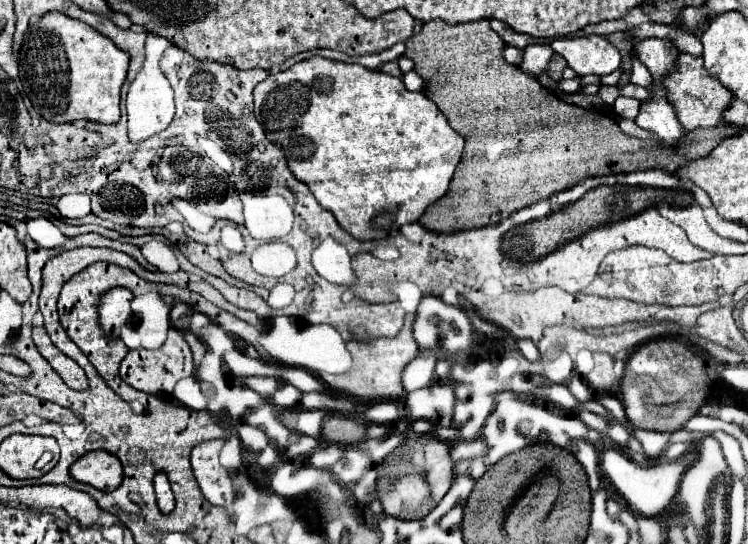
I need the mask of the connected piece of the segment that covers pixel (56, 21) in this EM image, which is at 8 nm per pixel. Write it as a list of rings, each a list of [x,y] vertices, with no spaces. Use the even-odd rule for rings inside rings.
[[[48,12],[48,14],[42,16],[40,24],[34,26],[34,28],[30,28],[30,30],[26,32],[26,36],[24,36],[24,42],[22,42],[22,48],[20,48],[20,80],[22,80],[22,86],[24,86],[26,96],[28,96],[28,98],[32,100],[32,104],[34,104],[36,112],[38,112],[40,116],[44,116],[46,120],[50,120],[50,122],[74,122],[74,120],[84,118],[84,120],[92,120],[92,122],[114,124],[114,122],[118,122],[118,118],[120,118],[120,88],[122,88],[122,84],[124,84],[124,80],[126,80],[128,60],[130,60],[130,56],[128,56],[124,50],[116,48],[112,40],[108,40],[104,34],[100,34],[98,30],[94,30],[92,26],[88,26],[86,22],[74,20],[74,18],[70,18],[70,16],[66,16],[66,14],[60,14],[60,12]]]

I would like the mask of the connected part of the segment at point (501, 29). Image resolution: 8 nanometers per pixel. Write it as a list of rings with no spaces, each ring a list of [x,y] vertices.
[[[490,20],[490,26],[492,26],[492,30],[494,30],[494,32],[498,32],[498,34],[500,34],[500,38],[502,38],[506,44],[516,46],[518,50],[524,50],[524,46],[528,46],[528,44],[536,44],[536,42],[540,42],[540,40],[536,40],[536,38],[528,36],[528,34],[514,32],[514,30],[512,30],[508,24],[504,24],[504,22]]]

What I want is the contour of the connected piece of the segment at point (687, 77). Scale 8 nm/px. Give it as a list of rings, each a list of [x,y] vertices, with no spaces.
[[[680,54],[678,56],[678,70],[672,72],[666,80],[664,86],[668,90],[668,102],[674,106],[676,116],[684,130],[694,130],[698,126],[716,126],[722,122],[722,112],[728,108],[732,100],[732,92],[724,88],[716,78],[708,78],[708,72],[704,70],[702,58],[690,56],[690,54]]]

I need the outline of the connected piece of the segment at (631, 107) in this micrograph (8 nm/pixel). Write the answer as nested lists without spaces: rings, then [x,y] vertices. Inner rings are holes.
[[[618,96],[614,102],[614,110],[618,116],[622,118],[636,118],[638,110],[640,110],[640,100],[636,98],[626,98],[626,96]]]

